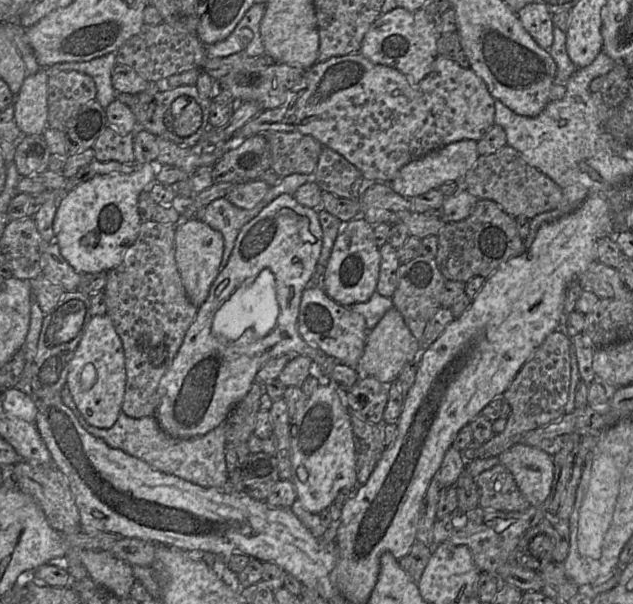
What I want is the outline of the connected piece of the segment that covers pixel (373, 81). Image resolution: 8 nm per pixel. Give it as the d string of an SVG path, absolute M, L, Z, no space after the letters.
M350 53L344 56L331 57L326 61L317 61L313 66L307 69L301 82L295 86L289 94L287 101L281 106L268 110L261 110L255 117L245 123L241 128L234 132L232 140L245 140L248 137L259 133L268 133L271 131L292 132L297 131L302 134L311 135L323 146L338 152L345 157L351 164L361 171L367 179L377 182L390 183L397 172L406 164L416 160L427 153L446 146L450 143L461 140L475 140L478 142L495 124L494 107L495 99L490 94L487 85L471 68L462 68L453 59L438 55L435 59L432 71L419 83L411 81L405 74L399 70L386 65L375 64L364 57L361 53Z

